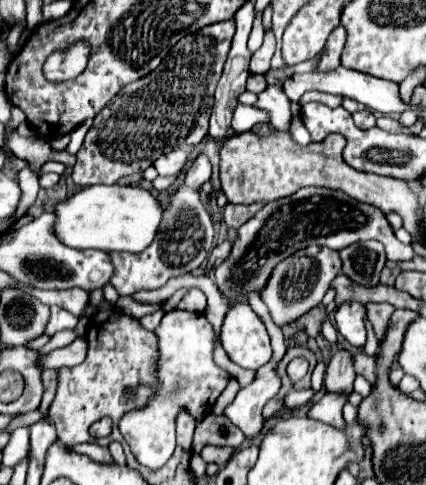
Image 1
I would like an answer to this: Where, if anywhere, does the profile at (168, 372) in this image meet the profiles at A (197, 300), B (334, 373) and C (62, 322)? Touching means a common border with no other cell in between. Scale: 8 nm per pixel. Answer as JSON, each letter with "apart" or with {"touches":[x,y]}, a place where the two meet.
{"A":{"touches":[190,310]},"B":"apart","C":"apart"}

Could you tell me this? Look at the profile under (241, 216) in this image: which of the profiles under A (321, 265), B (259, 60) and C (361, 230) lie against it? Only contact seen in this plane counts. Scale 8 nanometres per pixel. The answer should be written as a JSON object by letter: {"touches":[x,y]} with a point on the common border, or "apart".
{"A":"apart","B":"apart","C":{"touches":[251,216]}}

